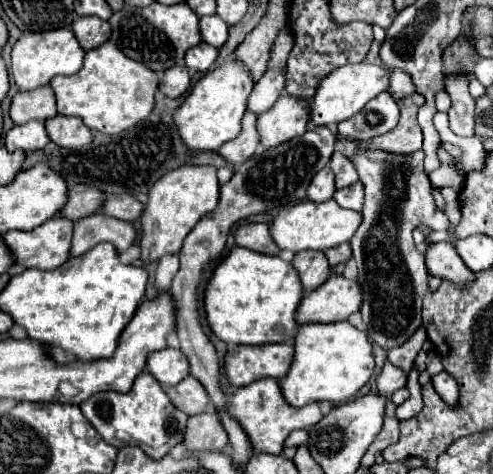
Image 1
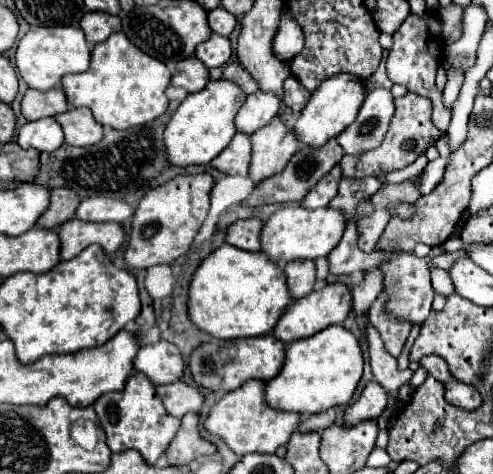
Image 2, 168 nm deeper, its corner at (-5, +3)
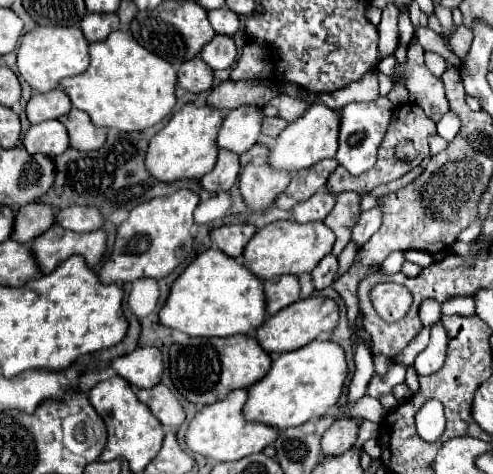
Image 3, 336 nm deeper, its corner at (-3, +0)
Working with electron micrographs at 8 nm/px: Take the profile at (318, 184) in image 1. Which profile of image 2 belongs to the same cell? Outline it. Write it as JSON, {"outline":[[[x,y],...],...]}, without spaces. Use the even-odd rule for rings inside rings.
{"outline":[[[327,174],[323,176],[315,188],[309,190],[309,194],[303,198],[301,206],[307,210],[315,210],[315,208],[325,208],[329,206],[329,202],[337,196],[337,184],[339,178],[337,174]]]}

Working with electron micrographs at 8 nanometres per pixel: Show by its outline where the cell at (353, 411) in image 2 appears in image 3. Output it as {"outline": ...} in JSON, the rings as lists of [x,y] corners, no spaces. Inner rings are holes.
{"outline":[[[355,417],[333,421],[333,425],[325,431],[321,439],[323,455],[345,453],[357,441],[357,435],[359,435],[359,421]]]}

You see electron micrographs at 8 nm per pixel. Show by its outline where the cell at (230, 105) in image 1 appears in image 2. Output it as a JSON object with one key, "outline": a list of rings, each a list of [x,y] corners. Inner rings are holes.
{"outline":[[[209,80],[209,84],[195,94],[187,94],[187,98],[179,104],[175,114],[165,126],[163,140],[167,160],[173,166],[191,166],[191,164],[209,164],[235,136],[235,126],[231,126],[231,118],[239,112],[239,106],[245,102],[243,90],[229,80]]]}

